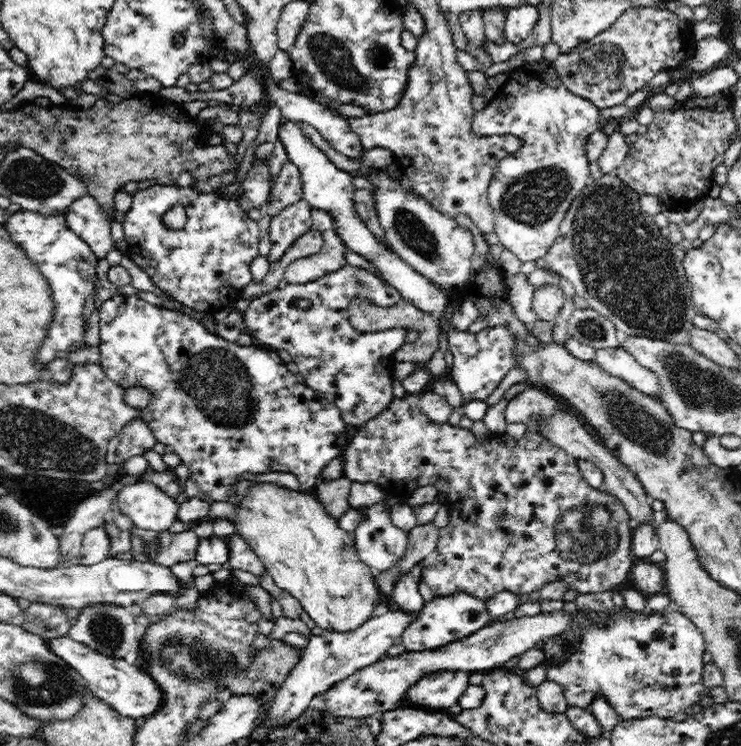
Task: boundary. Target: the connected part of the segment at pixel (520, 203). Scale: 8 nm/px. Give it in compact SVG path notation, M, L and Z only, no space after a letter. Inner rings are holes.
M545 58L536 63L524 64L517 73L509 73L508 82L497 97L483 111L475 112L471 131L476 137L511 135L522 141L518 152L499 160L489 184L490 207L495 215L493 231L502 246L522 262L544 258L557 240L562 221L569 213L573 200L589 181L590 160L585 145L594 132L602 129L602 124L599 109L592 102L586 101L586 98L578 98L568 91L559 81L553 62Z

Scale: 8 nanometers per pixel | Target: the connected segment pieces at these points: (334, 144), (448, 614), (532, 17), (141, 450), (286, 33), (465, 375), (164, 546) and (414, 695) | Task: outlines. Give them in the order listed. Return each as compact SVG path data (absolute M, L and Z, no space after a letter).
M276 83L268 86L266 96L270 96L270 102L278 104L284 120L291 121L292 123L302 122L314 126L336 152L352 160L360 160L365 155L366 150L363 148L358 134L355 134L350 125L347 125L348 120L345 120L334 109L324 107L323 104L315 102L314 99L307 98L299 92L282 90Z
M460 592L452 596L436 597L425 604L415 622L406 628L398 642L407 647L408 651L434 650L460 641L493 622L494 620L486 609L485 601L476 599L476 596L472 597L466 592Z
M527 3L518 8L508 9L504 27L506 42L511 46L517 46L528 38L538 17L538 9Z
M143 417L134 418L107 445L107 464L122 465L128 458L144 454L157 442Z
M292 1L283 6L276 30L278 48L288 52L295 43L298 31L308 18L310 4L308 1Z
M450 323L446 330L446 340L448 351L453 354L453 361L448 366L450 380L461 390L465 403L472 400L486 401L506 373L514 368L514 340L505 326L495 326L494 329L472 333L467 330L458 331Z
M192 530L171 533L162 531L157 540L158 554L155 554L148 543L145 544L144 554L153 560L155 564L168 568L180 562L195 560L198 554L198 545L201 538Z
M463 670L430 673L407 692L406 698L416 708L440 711L458 705L469 688L470 674Z

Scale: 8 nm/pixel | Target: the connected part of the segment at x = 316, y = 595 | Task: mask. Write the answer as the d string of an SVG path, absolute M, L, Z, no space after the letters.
M257 483L242 500L234 523L237 533L264 564L276 587L300 601L311 626L320 627L323 631L332 629L335 632L346 633L356 630L377 614L380 595L375 585L375 572L360 560L354 533L342 530L337 519L319 500L316 500L316 496L310 496L310 491L290 490L286 487L278 488L270 483Z

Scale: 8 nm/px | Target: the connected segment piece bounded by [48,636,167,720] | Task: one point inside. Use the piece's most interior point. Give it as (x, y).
(126, 688)

